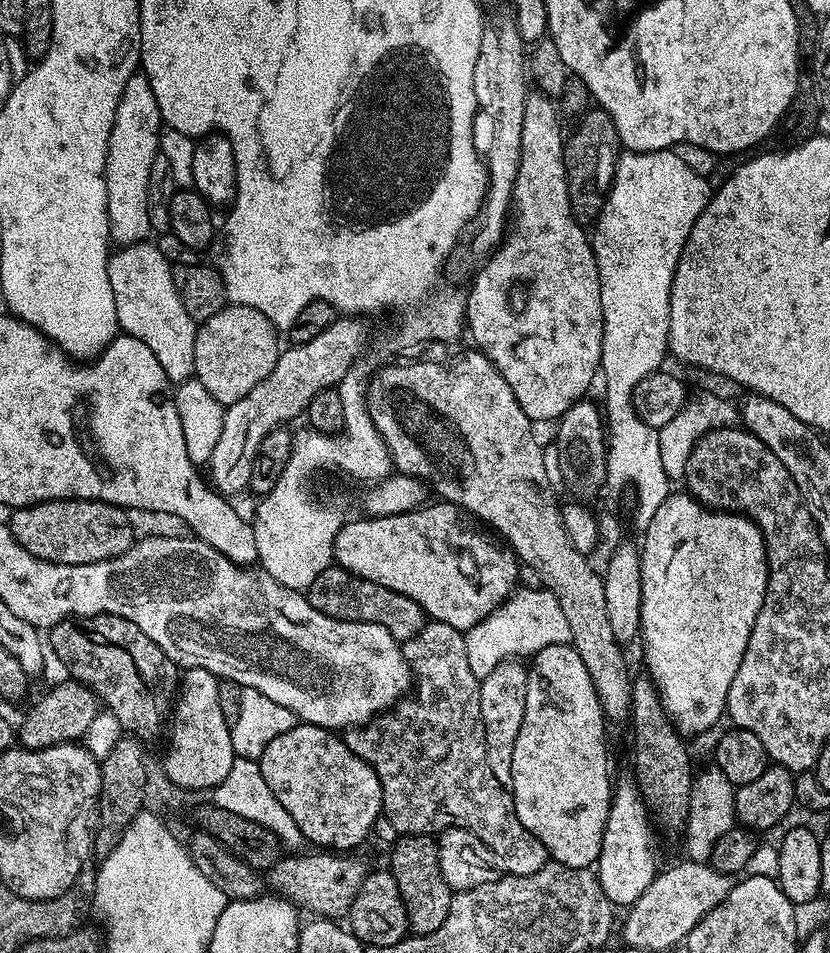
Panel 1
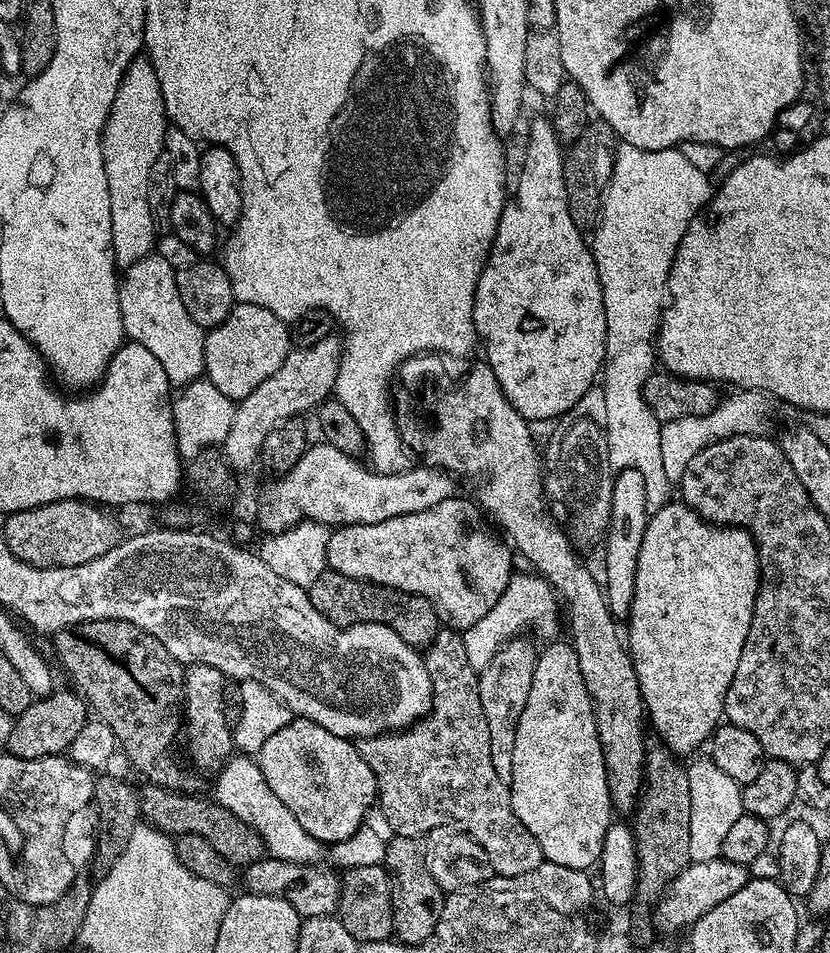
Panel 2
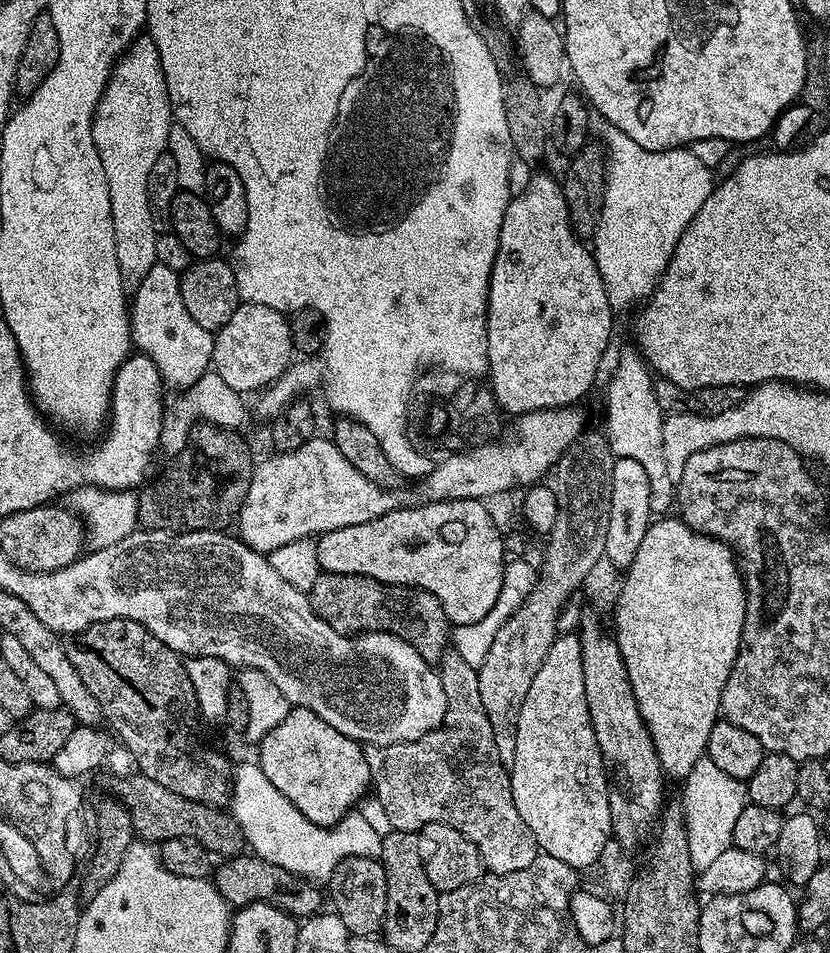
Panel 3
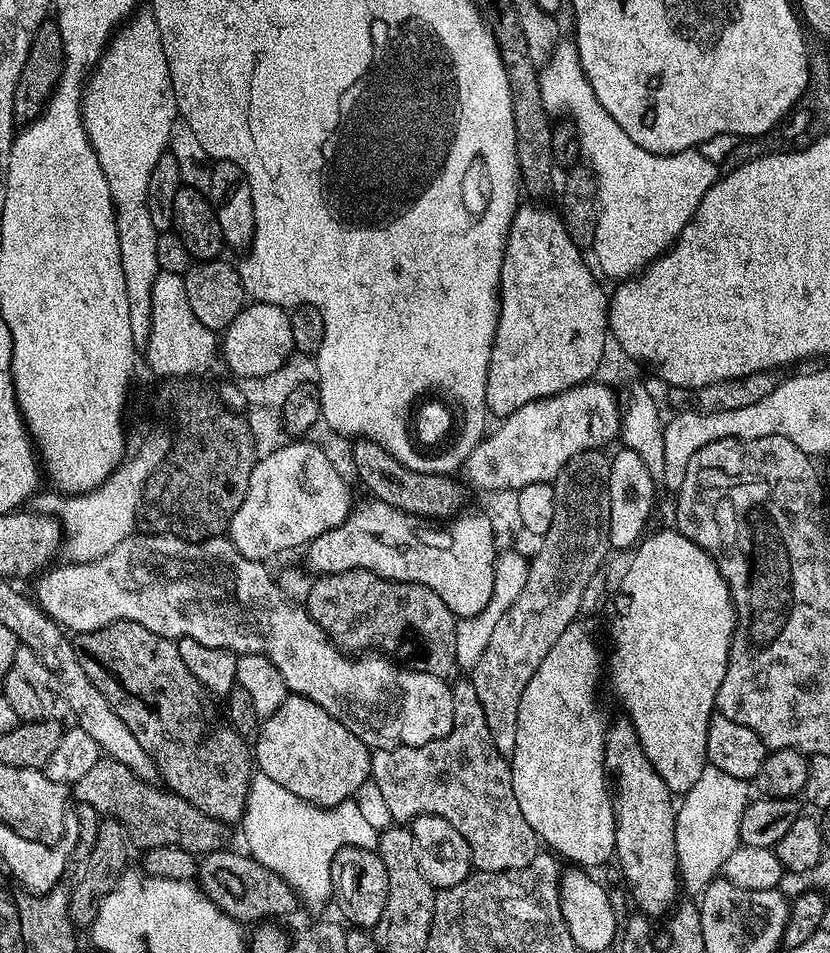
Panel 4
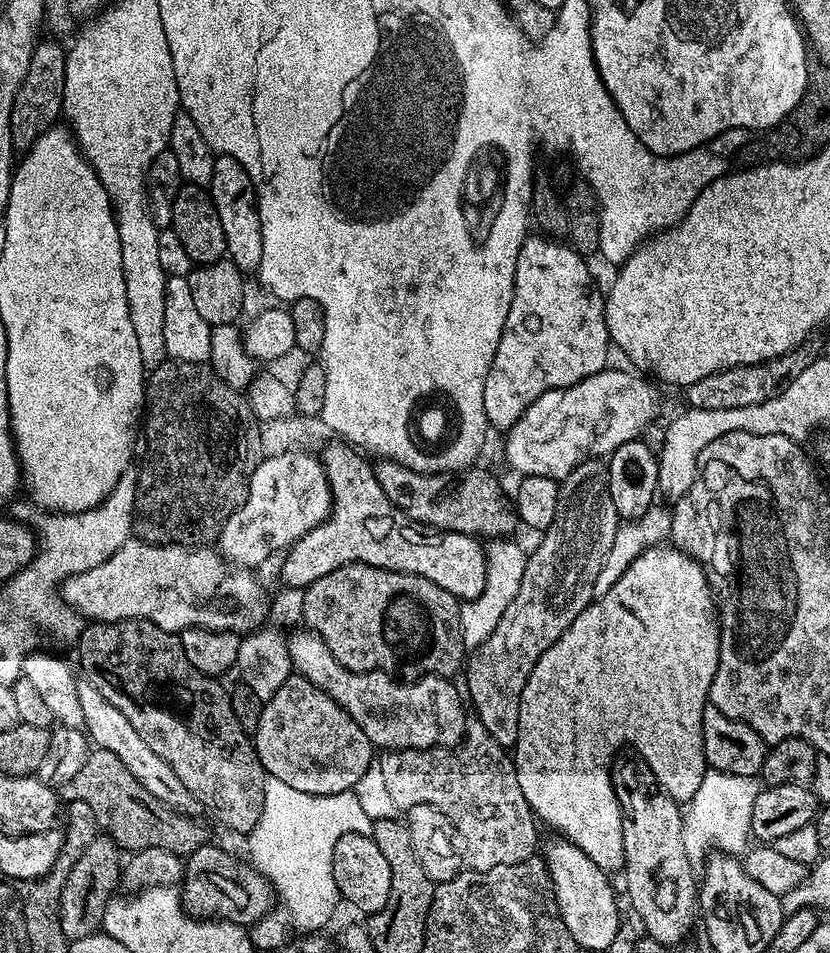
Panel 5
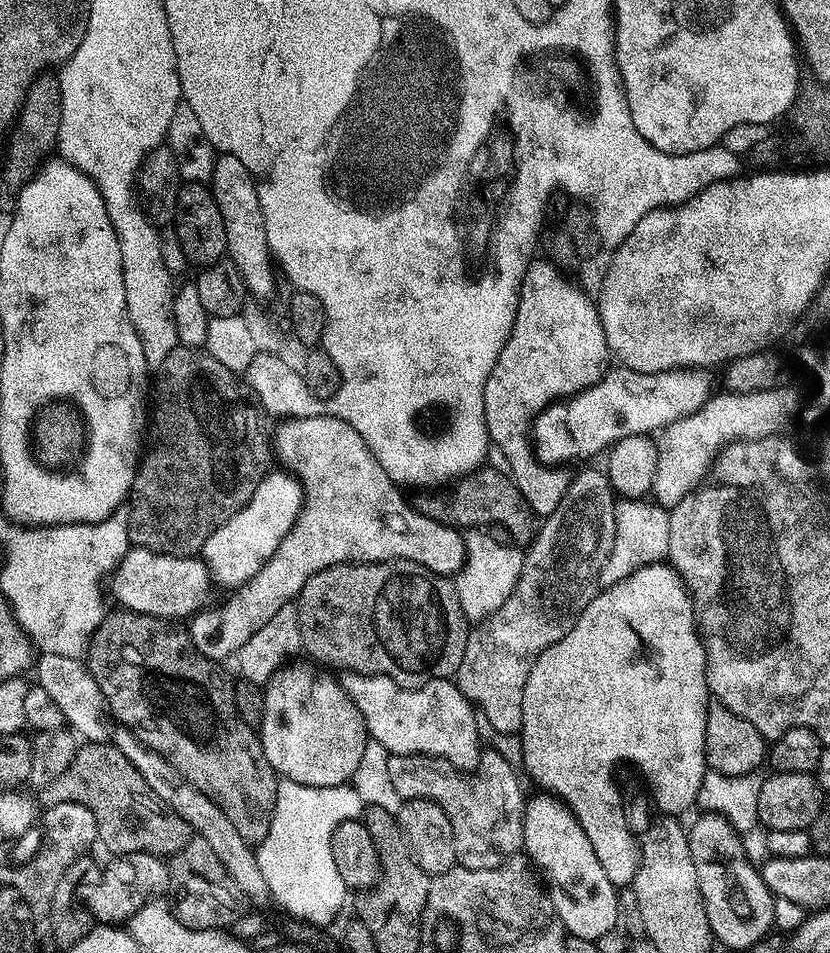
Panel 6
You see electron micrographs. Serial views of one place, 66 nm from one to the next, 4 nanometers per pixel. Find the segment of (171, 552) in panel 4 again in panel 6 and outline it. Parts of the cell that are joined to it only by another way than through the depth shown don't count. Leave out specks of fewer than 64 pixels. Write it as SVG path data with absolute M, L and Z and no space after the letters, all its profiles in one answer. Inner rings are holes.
M135 546L129 547L128 553L120 560L120 565L116 567L116 571L111 573L112 580L112 596L117 600L121 609L129 612L141 612L147 616L156 616L159 620L165 622L180 622L185 618L191 618L201 611L200 596L204 596L208 592L208 587L213 587L214 580L208 571L207 564L203 559L196 556L167 556L166 554L158 554L151 552L145 548ZM344 672L339 681L344 693L351 698L354 706L358 706L364 725L368 727L369 737L381 743L391 755L440 756L461 770L471 770L479 762L482 745L478 713L451 679L432 680L419 688L404 688L385 676L359 676L357 672Z

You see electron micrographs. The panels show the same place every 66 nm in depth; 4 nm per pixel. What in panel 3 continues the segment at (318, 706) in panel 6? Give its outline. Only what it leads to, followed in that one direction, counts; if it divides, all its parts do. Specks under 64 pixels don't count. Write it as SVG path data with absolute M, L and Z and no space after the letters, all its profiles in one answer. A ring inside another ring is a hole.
M292 706L286 718L259 742L258 749L258 763L266 778L270 778L270 782L274 782L274 786L278 786L278 790L282 790L282 794L286 794L286 798L290 798L290 802L294 802L294 806L298 806L298 810L302 810L302 814L310 818L310 822L323 828L331 828L342 817L347 816L369 791L372 775L370 766L366 766L364 748L360 741L351 740L346 734L334 730L330 722L322 722L322 718L314 714L314 710Z

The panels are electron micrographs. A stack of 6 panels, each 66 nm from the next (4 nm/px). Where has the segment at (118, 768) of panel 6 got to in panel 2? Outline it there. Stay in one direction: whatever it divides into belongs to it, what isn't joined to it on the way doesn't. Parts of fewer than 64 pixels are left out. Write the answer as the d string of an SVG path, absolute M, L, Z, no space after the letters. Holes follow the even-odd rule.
M145 787L140 792L140 814L151 827L173 838L182 834L198 834L206 838L234 866L247 866L265 859L266 849L264 839L238 814L230 814L226 806L222 806L216 799L208 800L201 794L185 794L174 792L170 788Z

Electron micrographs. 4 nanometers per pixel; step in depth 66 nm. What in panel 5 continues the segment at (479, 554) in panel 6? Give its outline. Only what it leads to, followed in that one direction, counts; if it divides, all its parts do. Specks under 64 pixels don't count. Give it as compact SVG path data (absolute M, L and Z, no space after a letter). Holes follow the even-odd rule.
M492 538L484 544L486 558L486 586L476 600L461 603L460 633L465 649L475 650L494 634L494 626L502 622L502 614L506 614L506 606L514 602L514 594L518 594L518 586L522 586L522 574L526 574L526 562L529 555L518 548L512 538Z

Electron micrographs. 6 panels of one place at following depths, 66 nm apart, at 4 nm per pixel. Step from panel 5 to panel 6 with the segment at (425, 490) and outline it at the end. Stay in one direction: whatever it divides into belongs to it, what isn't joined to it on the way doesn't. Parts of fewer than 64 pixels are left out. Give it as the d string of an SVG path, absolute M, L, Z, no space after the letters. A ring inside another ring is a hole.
M481 466L475 472L469 472L468 475L459 477L454 484L456 489L449 496L440 492L444 490L432 490L427 494L420 494L420 497L414 500L416 511L423 512L425 516L430 517L431 520L437 520L439 524L447 524L457 530L465 530L464 528L488 530L491 529L488 527L493 524L496 528L505 528L513 543L529 543L534 534L534 524L532 528L534 518L525 506L521 492L512 481L511 475L488 467Z

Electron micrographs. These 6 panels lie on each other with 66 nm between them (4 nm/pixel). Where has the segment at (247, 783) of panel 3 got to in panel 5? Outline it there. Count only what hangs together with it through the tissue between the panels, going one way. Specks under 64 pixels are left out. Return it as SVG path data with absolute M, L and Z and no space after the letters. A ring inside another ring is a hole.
M265 779L260 817L246 836L248 852L252 855L251 867L256 868L270 881L277 897L285 896L288 899L288 907L293 907L298 917L303 920L320 920L323 916L334 916L332 896L337 893L332 869L334 842L338 842L338 838L346 834L371 836L373 823L362 810L361 803L353 791L338 794L302 794L302 790L286 786L286 782Z

